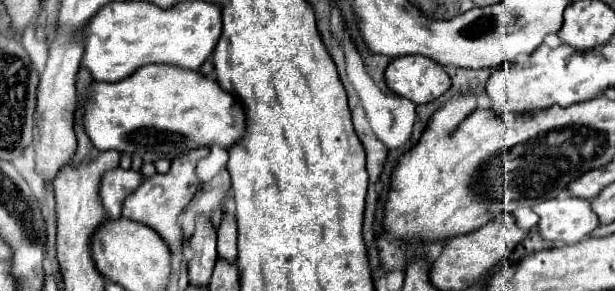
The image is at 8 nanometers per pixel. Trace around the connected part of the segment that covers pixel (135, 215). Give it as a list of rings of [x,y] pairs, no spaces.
[[[199,147],[195,151],[189,151],[189,153],[181,155],[179,159],[175,157],[171,161],[169,173],[145,177],[143,183],[123,201],[121,217],[139,221],[139,223],[155,229],[161,235],[161,239],[169,245],[169,249],[177,251],[183,245],[183,241],[185,241],[183,229],[179,225],[179,215],[183,213],[183,209],[189,205],[189,201],[195,197],[195,193],[199,189],[201,181],[199,181],[197,173],[195,173],[195,167],[197,167],[197,161],[207,157],[207,155],[209,155],[209,147]]]

